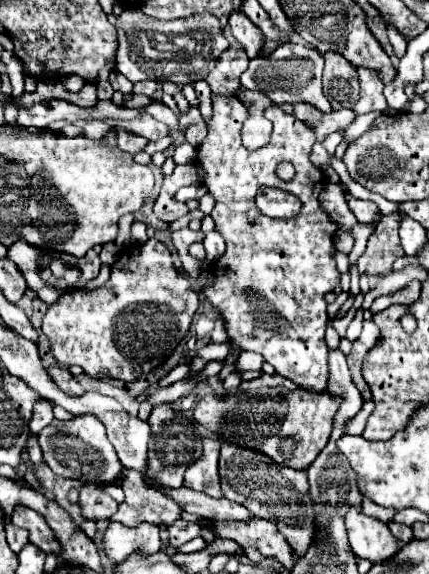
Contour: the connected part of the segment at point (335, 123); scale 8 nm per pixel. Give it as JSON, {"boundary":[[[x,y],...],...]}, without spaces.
{"boundary":[[[339,110],[339,112],[329,112],[323,116],[323,122],[315,128],[315,136],[317,142],[323,142],[327,134],[337,132],[337,130],[345,130],[351,122],[355,120],[353,110]]]}

